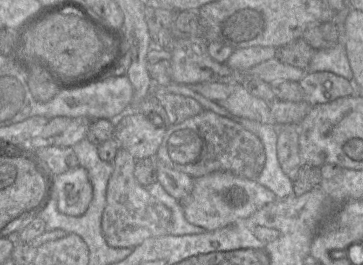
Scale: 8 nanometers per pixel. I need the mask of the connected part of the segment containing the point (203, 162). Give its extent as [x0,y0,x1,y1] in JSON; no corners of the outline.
[155,109,266,180]

